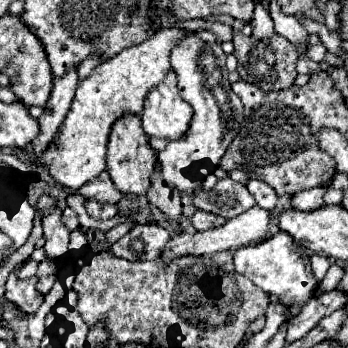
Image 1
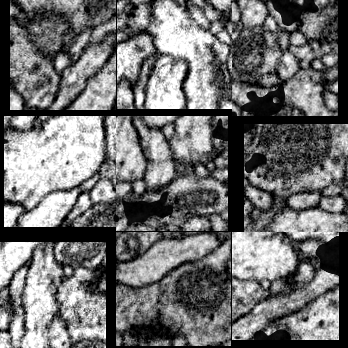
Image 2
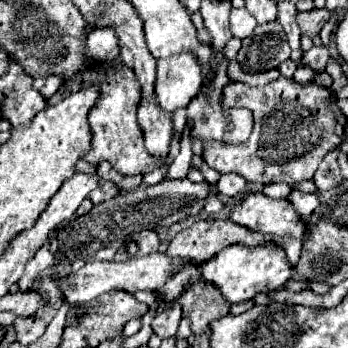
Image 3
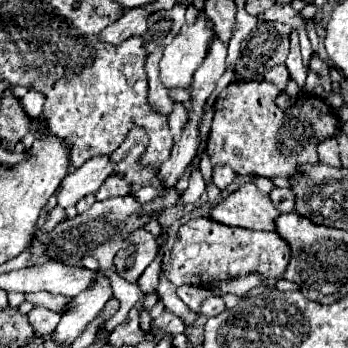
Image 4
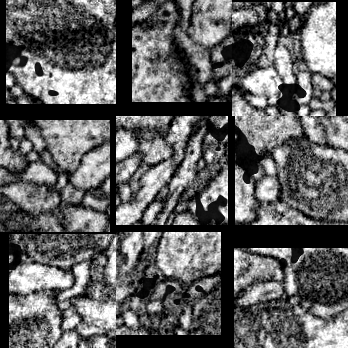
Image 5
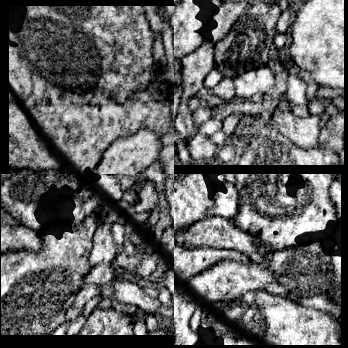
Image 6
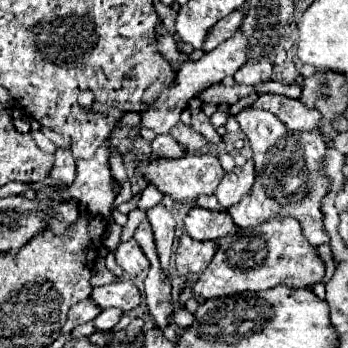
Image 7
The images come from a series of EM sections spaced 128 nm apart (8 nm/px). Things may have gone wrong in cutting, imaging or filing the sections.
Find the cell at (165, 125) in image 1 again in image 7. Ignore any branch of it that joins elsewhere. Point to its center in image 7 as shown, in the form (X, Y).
(196, 20)

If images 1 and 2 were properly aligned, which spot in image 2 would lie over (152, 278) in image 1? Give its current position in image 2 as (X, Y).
(151, 276)

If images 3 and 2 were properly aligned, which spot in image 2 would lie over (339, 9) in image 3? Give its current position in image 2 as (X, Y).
(328, 8)

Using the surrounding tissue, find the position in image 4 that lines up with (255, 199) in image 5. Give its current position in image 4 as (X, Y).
(252, 206)

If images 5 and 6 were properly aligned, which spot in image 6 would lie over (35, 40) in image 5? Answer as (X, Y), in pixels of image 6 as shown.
(33, 64)

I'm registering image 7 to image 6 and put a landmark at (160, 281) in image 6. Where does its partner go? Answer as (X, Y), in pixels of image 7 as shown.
(146, 308)

